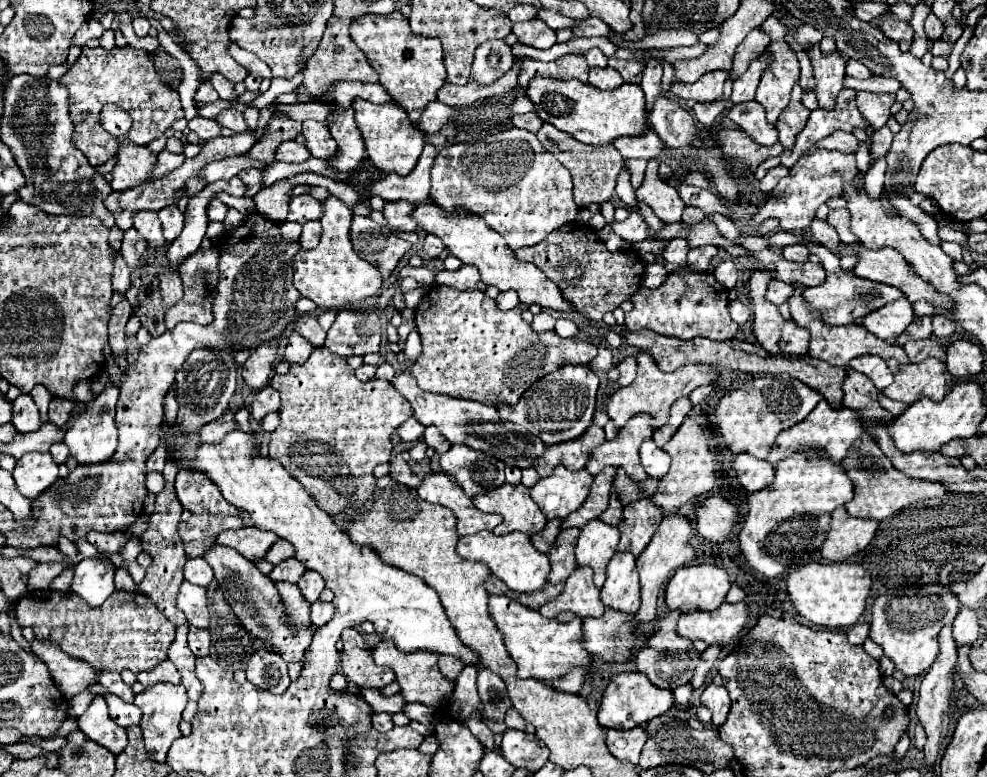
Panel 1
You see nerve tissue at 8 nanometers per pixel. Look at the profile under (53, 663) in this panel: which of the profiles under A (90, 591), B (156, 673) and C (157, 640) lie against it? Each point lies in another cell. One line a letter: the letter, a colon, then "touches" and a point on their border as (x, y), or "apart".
A: apart
B: apart
C: touches (68, 653)

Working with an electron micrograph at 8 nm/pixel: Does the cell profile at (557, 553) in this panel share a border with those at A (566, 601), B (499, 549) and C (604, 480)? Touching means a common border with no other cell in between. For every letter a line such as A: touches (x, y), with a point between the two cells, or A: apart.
A: touches (571, 572)
B: touches (550, 566)
C: touches (571, 526)

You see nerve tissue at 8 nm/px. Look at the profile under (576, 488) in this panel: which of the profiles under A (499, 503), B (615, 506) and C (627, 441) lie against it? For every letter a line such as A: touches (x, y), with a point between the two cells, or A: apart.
A: touches (537, 505)
B: apart
C: touches (588, 471)

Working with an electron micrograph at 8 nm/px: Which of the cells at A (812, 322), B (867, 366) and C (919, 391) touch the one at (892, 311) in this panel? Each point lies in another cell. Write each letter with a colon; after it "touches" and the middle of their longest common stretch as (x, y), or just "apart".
A: touches (876, 336)
B: apart
C: apart

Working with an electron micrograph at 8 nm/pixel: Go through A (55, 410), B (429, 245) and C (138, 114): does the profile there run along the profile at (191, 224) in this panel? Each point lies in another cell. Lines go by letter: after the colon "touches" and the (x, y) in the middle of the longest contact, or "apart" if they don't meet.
A: apart
B: apart
C: apart

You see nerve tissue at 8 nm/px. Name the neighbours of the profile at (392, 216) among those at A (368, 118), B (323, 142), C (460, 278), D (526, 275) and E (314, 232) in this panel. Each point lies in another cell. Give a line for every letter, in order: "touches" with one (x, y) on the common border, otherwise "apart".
A: apart
B: apart
C: apart
D: touches (412, 217)
E: apart

